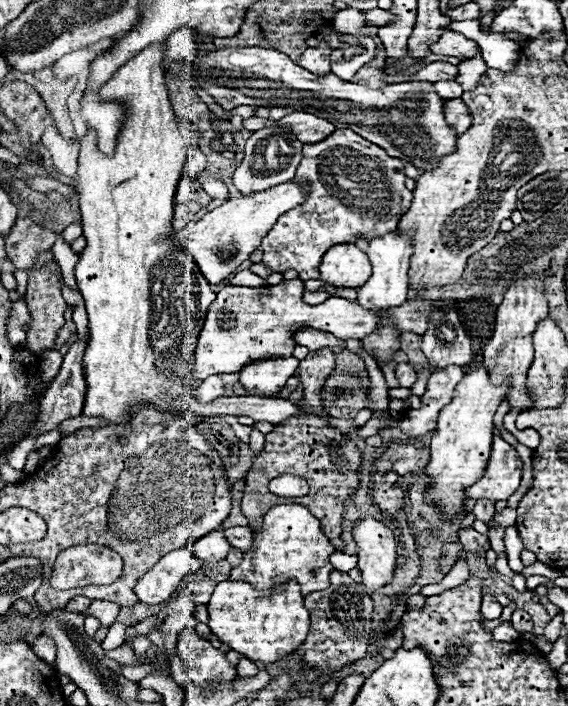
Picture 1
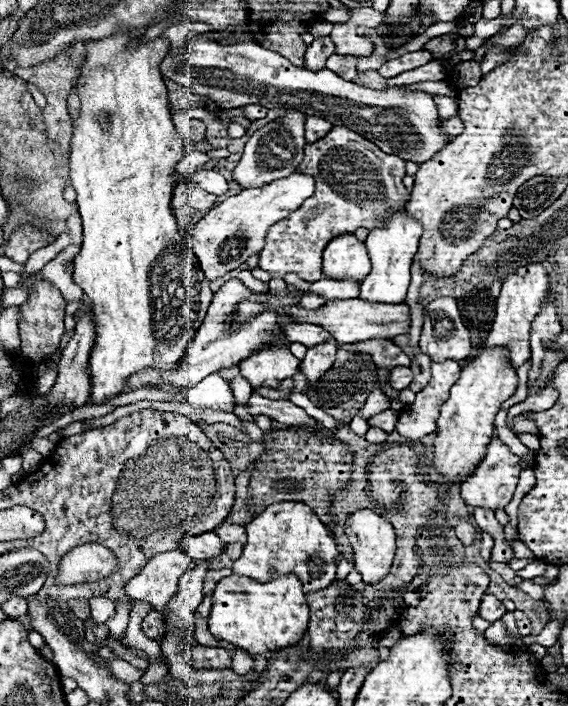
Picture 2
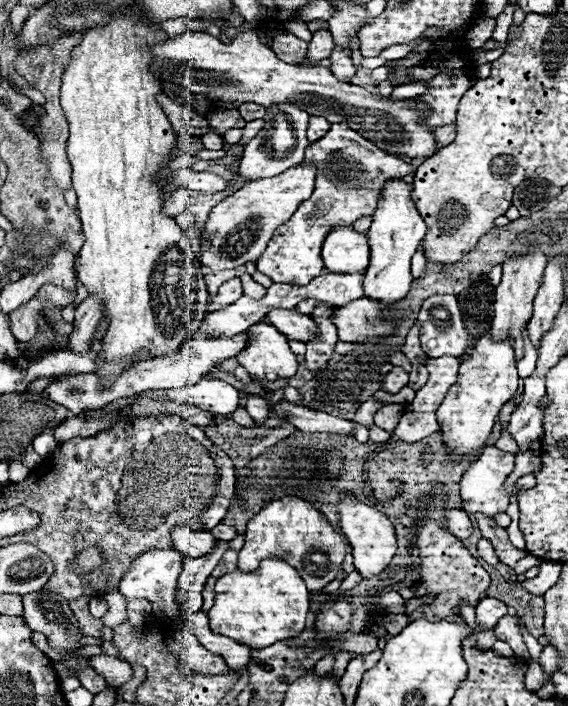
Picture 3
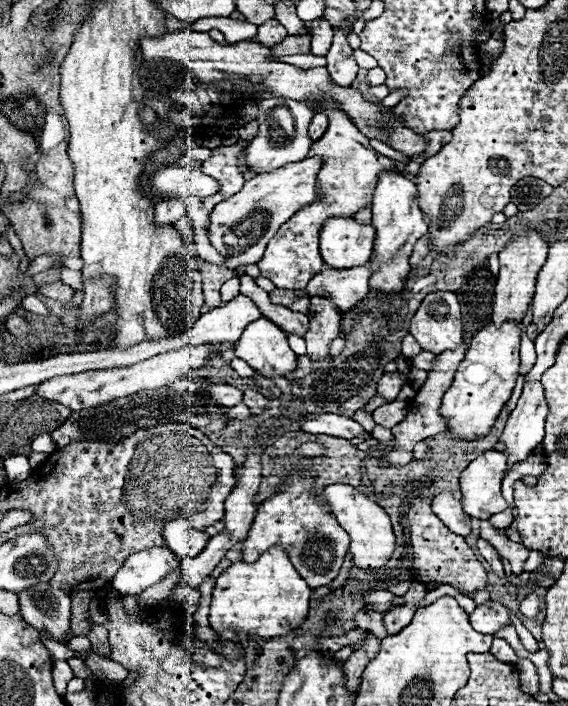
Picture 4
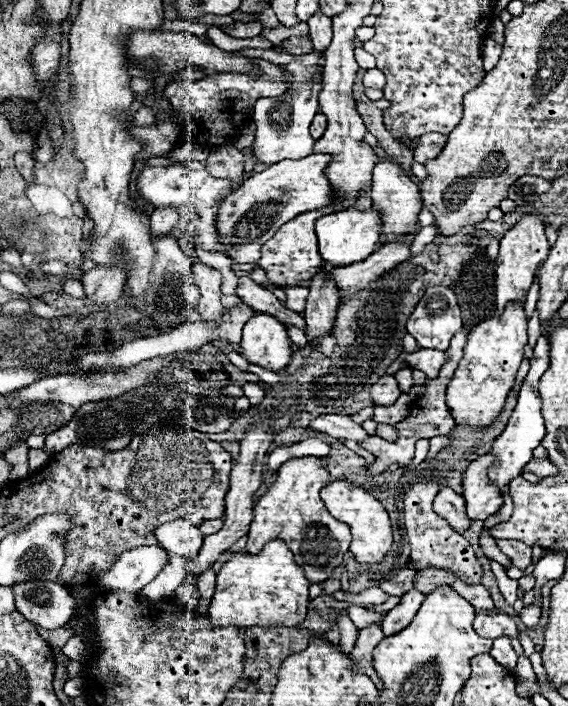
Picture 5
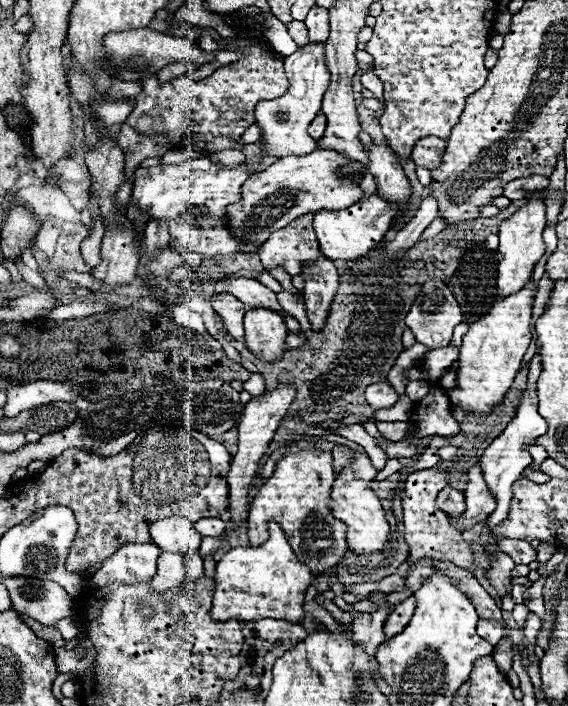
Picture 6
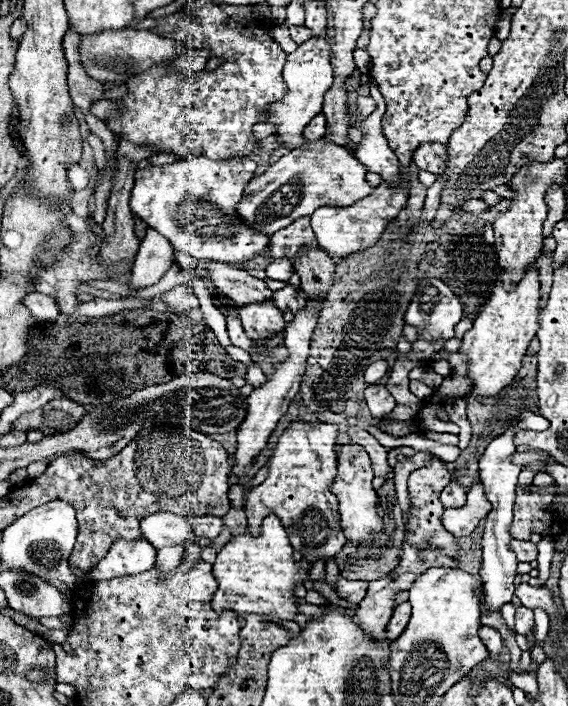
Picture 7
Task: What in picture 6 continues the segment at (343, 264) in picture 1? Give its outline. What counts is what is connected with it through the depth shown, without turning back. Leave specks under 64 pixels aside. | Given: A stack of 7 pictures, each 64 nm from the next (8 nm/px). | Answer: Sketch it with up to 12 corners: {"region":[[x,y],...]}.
{"region":[[378,196],[320,210],[320,252],[348,262],[378,248],[396,212]]}

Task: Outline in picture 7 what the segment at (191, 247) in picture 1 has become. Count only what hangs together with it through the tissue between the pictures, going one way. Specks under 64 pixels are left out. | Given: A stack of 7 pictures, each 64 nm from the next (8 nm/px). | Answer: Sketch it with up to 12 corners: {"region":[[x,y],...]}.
{"region":[[326,140],[254,176],[236,204],[274,234],[372,192],[366,166]]}

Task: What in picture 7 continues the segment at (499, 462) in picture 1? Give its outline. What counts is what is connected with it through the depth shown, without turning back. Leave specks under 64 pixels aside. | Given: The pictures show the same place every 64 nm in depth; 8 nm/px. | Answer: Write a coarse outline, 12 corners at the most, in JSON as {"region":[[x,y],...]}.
{"region":[[478,478],[464,508],[446,508],[444,528],[458,538],[474,532],[492,504]]}

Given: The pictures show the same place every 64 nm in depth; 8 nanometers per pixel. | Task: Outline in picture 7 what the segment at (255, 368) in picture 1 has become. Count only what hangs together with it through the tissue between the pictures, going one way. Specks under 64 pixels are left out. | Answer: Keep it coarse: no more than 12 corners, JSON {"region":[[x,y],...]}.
{"region":[[272,302],[240,306],[240,320],[254,342],[284,332]]}

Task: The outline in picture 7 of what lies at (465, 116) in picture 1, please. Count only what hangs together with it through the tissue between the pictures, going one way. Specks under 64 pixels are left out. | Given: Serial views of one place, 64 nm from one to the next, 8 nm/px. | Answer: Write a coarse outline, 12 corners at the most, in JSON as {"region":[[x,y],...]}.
{"region":[[438,142],[420,144],[414,164],[420,170],[442,174],[446,146]]}

